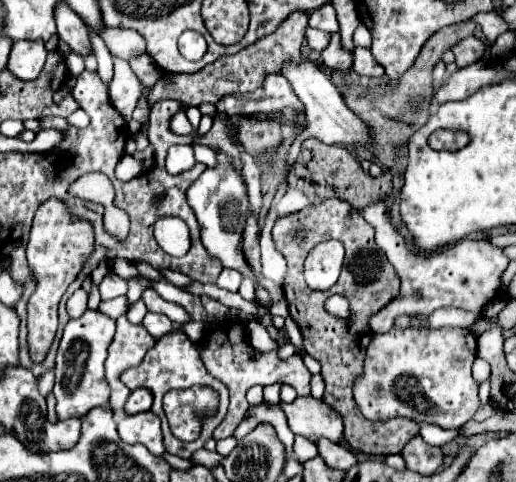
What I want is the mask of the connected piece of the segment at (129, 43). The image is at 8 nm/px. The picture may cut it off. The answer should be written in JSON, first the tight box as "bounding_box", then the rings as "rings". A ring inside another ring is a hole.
{"bounding_box":[102,29,146,61],"rings":[[[104,29],[102,39],[108,47],[108,51],[114,57],[120,57],[124,61],[130,61],[132,57],[146,53],[146,41],[140,33],[134,33],[130,29]]]}

